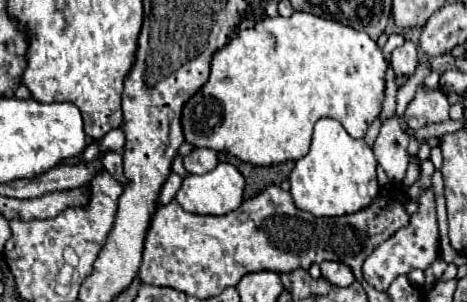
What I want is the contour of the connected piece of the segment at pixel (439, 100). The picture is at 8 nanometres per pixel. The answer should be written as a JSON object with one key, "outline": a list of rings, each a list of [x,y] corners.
{"outline":[[[419,86],[413,102],[405,110],[409,128],[423,128],[427,124],[449,120],[449,102],[443,90],[425,90]]]}

